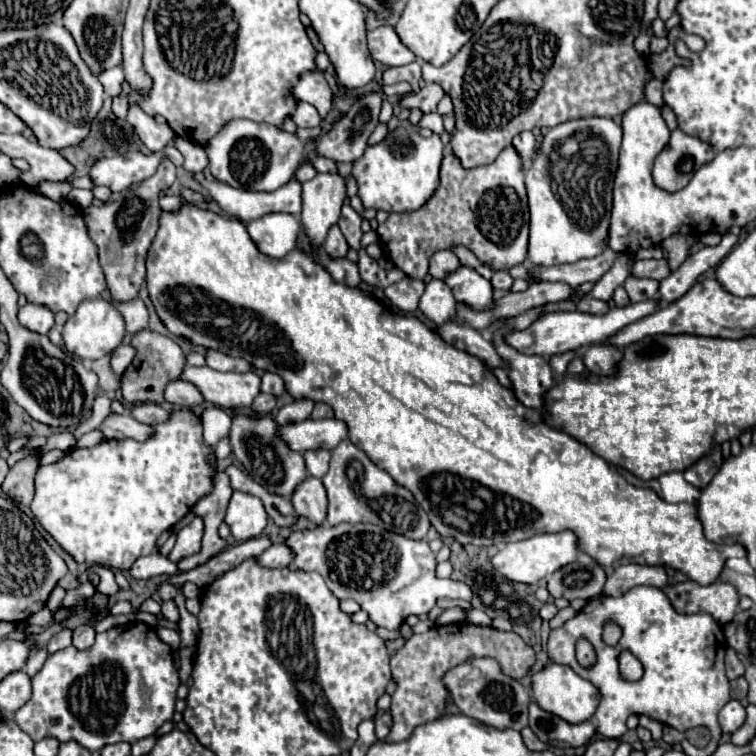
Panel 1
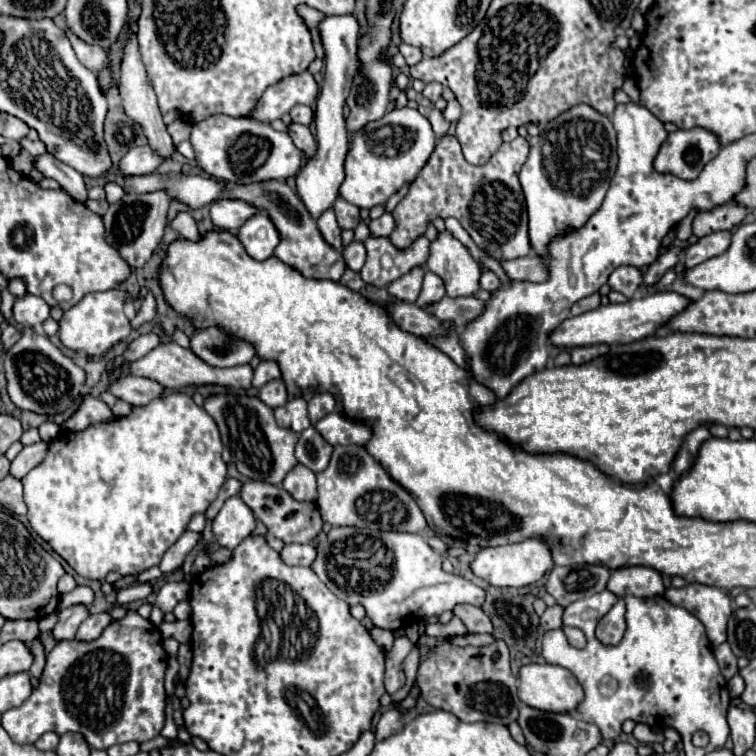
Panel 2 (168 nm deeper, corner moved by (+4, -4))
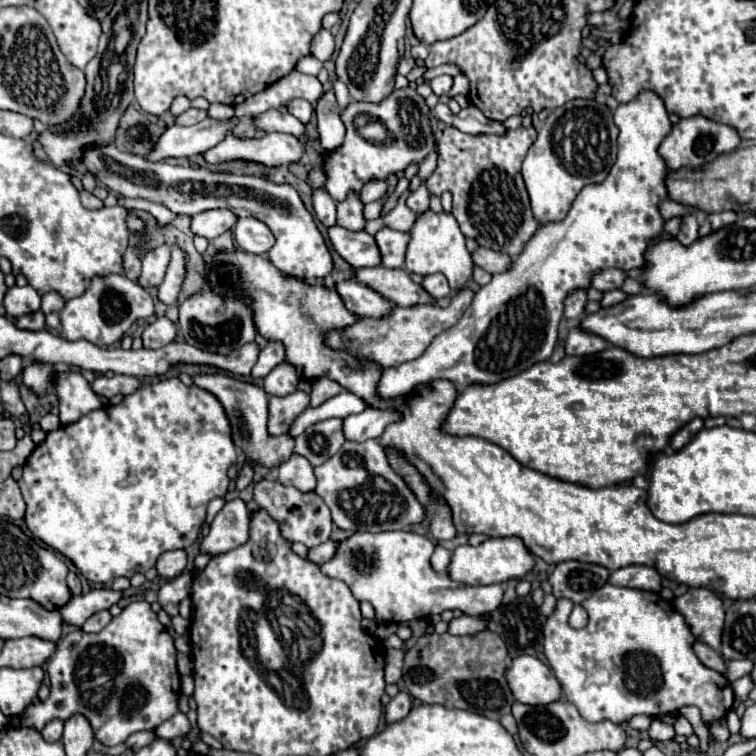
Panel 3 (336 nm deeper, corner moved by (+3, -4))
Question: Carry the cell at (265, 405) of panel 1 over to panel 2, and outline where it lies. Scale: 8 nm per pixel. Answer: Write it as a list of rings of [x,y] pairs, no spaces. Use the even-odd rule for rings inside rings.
[[[272,379],[272,381],[268,381],[268,383],[260,389],[258,397],[260,397],[268,407],[274,409],[274,407],[280,407],[280,405],[284,405],[284,403],[288,401],[288,391],[286,391],[286,385],[284,385],[282,379]]]

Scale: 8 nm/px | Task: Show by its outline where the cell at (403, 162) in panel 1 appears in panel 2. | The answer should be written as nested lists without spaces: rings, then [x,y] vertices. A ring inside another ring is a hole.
[[[410,107],[392,109],[382,119],[366,123],[352,135],[350,149],[346,155],[346,179],[340,185],[338,195],[360,209],[370,209],[374,205],[386,203],[404,183],[414,181],[420,167],[428,161],[436,145],[436,137],[430,121]]]

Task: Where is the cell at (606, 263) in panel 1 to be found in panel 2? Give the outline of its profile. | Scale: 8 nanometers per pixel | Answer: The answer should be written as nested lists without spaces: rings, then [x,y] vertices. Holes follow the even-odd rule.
[[[526,255],[520,259],[500,261],[500,265],[510,279],[528,279],[532,283],[538,283],[548,277],[548,271],[544,271],[544,261],[538,255]]]

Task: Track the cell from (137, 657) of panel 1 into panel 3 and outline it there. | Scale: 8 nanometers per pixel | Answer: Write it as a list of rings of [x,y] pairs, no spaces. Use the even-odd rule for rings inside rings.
[[[147,601],[129,603],[111,623],[99,633],[85,633],[81,629],[71,631],[57,643],[57,651],[47,663],[47,675],[51,681],[51,693],[45,701],[31,703],[19,715],[21,727],[41,731],[45,723],[53,719],[67,721],[71,715],[83,715],[95,733],[95,739],[103,745],[119,745],[137,731],[155,731],[163,721],[173,717],[179,699],[179,673],[175,665],[175,645],[169,631],[159,623],[157,613],[151,611]]]

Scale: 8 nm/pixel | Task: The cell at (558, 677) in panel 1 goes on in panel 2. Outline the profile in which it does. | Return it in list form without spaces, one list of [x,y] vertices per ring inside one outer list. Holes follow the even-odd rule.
[[[528,663],[520,667],[518,697],[540,711],[568,713],[584,699],[584,691],[568,669],[548,663]]]

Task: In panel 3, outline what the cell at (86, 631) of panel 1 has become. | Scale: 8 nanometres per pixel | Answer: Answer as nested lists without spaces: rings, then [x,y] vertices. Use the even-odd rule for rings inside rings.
[[[99,611],[99,613],[91,615],[81,629],[83,629],[85,633],[97,633],[97,631],[101,631],[109,621],[111,621],[111,613],[109,613],[109,611]]]

